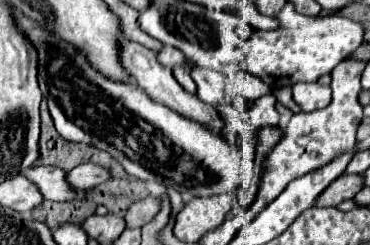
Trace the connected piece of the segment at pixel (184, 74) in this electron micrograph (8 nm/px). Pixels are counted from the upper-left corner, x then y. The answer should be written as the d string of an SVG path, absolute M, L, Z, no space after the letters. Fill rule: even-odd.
M185 58L185 64L183 66L175 66L173 68L173 76L175 76L175 80L189 92L189 94L195 94L195 90L197 90L197 86L193 84L193 80L191 80L191 68L193 68L195 64L191 62L191 60L187 60Z

